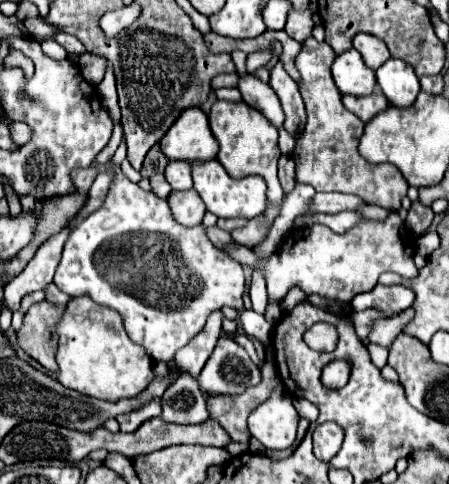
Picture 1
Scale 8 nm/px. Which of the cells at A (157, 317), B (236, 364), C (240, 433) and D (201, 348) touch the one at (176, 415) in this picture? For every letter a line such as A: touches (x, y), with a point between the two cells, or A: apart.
A: apart
B: touches (200, 387)
C: touches (206, 407)
D: touches (189, 375)

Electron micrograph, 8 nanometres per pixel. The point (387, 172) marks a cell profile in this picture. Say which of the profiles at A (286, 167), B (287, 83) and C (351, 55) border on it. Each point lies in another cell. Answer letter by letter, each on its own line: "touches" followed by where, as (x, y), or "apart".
A: touches (294, 167)
B: touches (304, 109)
C: touches (333, 78)

